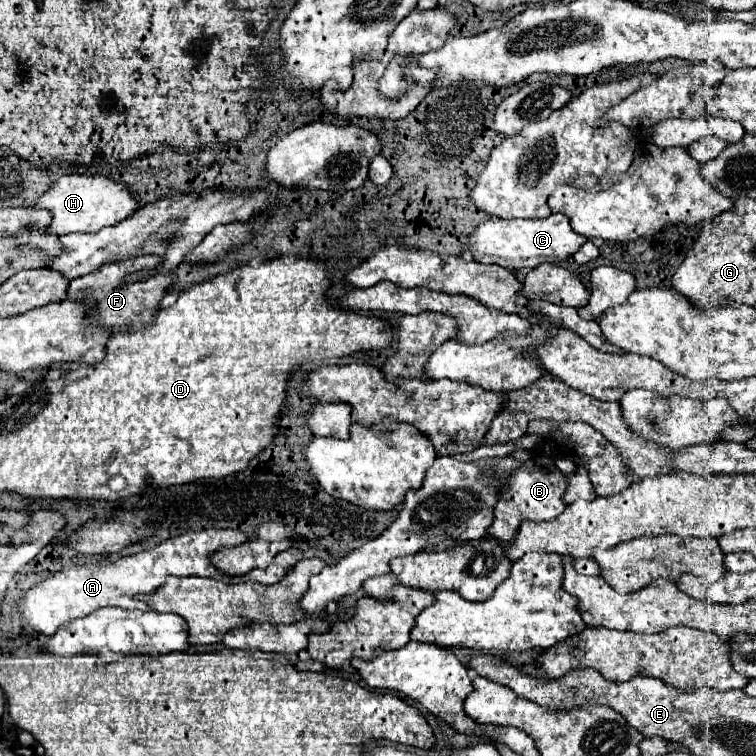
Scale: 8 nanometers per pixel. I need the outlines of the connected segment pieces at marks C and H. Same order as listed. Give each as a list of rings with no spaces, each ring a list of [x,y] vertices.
[[[551,214],[549,218],[543,220],[491,218],[485,224],[477,226],[473,236],[469,236],[469,250],[481,264],[501,264],[507,270],[517,270],[517,268],[537,268],[539,264],[545,262],[555,264],[567,260],[585,242],[587,238],[573,232],[569,220],[565,220],[565,216],[561,214]]]
[[[71,174],[59,178],[35,206],[47,208],[53,214],[53,224],[49,226],[51,232],[69,234],[69,232],[99,232],[105,226],[117,226],[121,220],[137,212],[139,202],[137,196],[123,182],[115,182],[107,176]]]

